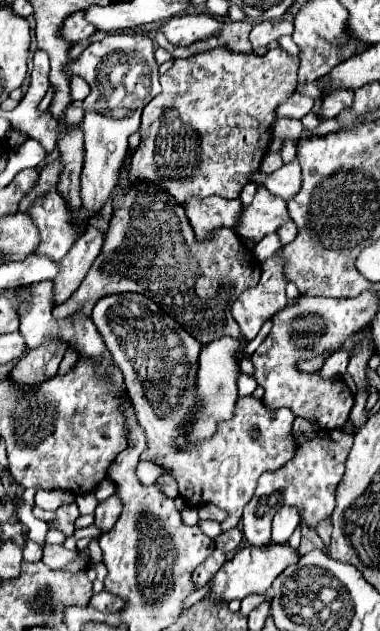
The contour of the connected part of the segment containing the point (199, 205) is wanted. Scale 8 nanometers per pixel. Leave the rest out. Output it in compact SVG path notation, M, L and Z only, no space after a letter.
M190 197L186 199L186 217L190 219L190 225L196 233L196 237L208 239L208 235L216 227L230 227L236 231L236 223L240 219L242 203L240 201L228 201L228 199L198 199Z

